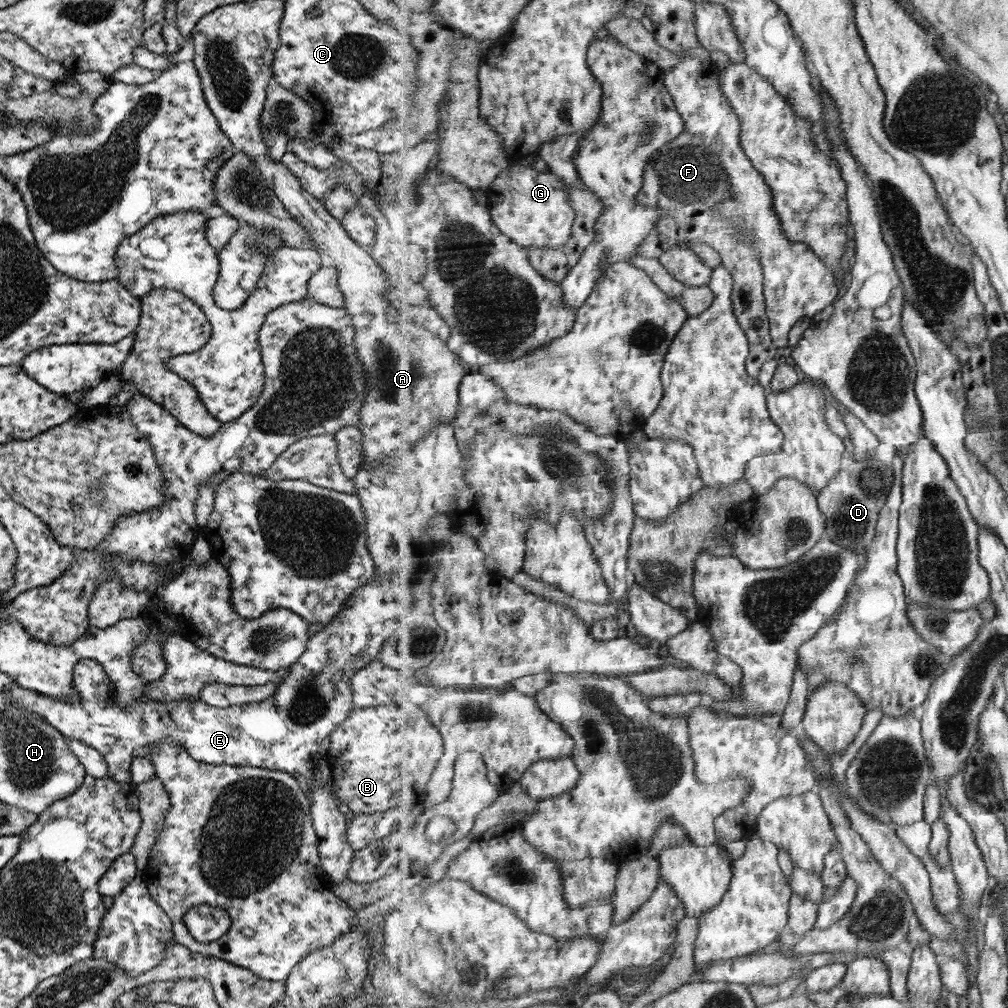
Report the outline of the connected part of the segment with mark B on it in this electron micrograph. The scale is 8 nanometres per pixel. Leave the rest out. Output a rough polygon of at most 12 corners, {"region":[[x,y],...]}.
{"region":[[414,702],[353,708],[322,757],[355,815],[422,804],[445,750]]}

